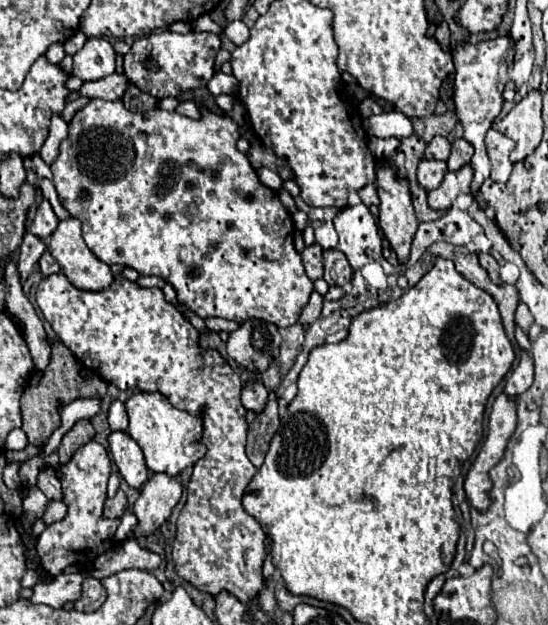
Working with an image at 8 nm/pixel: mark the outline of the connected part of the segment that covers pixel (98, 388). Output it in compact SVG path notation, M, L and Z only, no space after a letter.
M53 341L51 343L51 361L49 367L43 373L43 379L39 381L39 385L35 387L27 387L23 397L21 397L21 417L23 417L23 425L21 429L27 433L27 439L31 445L45 445L47 439L51 437L51 433L59 427L59 403L69 403L77 397L105 397L107 393L107 383L97 377L81 377L79 373L81 365L75 359L75 355L61 343L61 341Z

